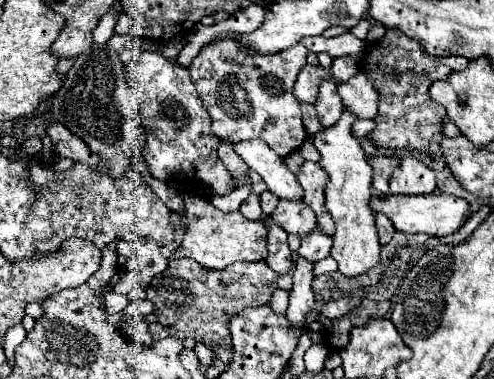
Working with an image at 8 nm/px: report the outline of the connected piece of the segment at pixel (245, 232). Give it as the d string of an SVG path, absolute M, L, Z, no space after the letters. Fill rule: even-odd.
M203 194L184 197L186 210L186 236L182 244L172 252L174 258L192 258L208 268L226 268L234 262L260 262L266 254L266 226L262 220L246 220L240 212L224 214L214 208Z

